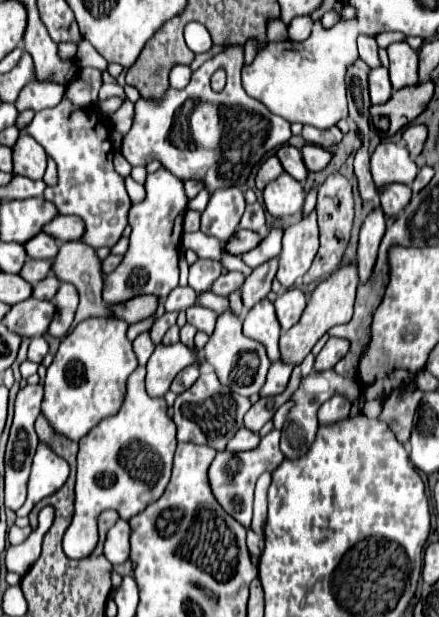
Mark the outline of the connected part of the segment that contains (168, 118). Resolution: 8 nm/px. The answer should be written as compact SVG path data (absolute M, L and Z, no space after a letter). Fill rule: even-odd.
M225 47L193 73L185 89L169 87L159 101L139 99L135 103L135 125L123 139L123 157L133 167L147 165L153 159L161 161L175 177L181 181L201 181L209 193L221 187L245 185L253 167L257 167L269 151L289 141L291 125L245 93L239 77L241 63L243 47ZM221 67L227 71L227 85L221 93L215 93L209 87L209 79Z

